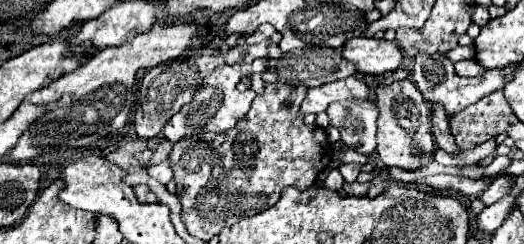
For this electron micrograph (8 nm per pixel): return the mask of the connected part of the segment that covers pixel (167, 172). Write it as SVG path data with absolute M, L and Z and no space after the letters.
M166 160L166 162L160 162L160 164L156 164L156 166L150 166L150 168L148 168L148 174L150 174L152 178L156 178L160 184L168 184L168 182L172 180L170 162Z

